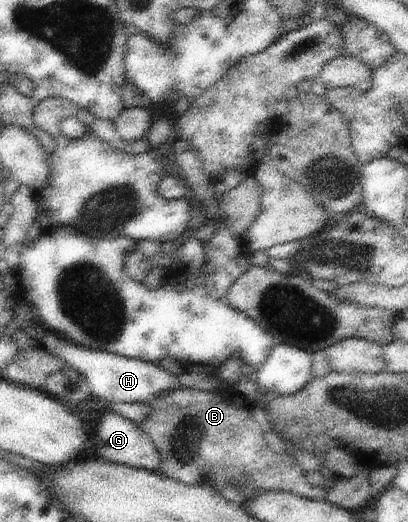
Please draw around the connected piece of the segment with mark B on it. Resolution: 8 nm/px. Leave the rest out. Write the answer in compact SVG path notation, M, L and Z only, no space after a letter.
M180 384L176 392L168 390L162 398L152 398L148 404L152 412L140 424L140 430L158 448L160 472L168 478L214 487L233 503L239 502L238 494L244 484L259 491L284 490L312 500L325 500L328 490L312 486L294 457L268 447L265 432L252 418L253 405L241 393L206 391Z

